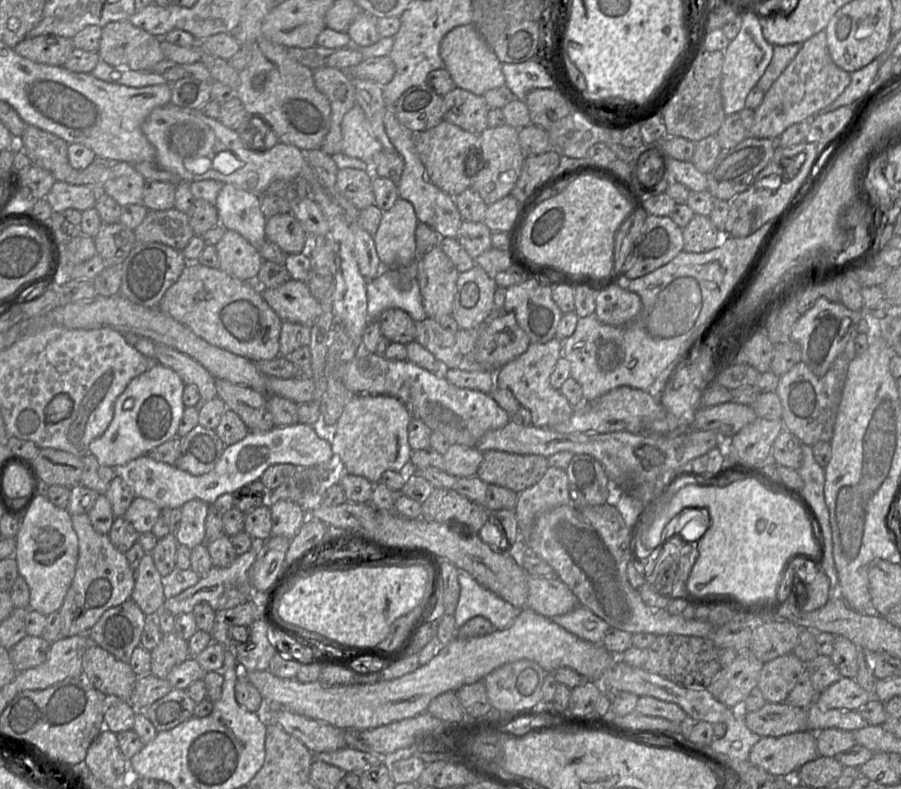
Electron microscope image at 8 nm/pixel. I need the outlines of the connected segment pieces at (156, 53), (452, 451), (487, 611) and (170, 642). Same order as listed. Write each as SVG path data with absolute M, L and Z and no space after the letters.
M129 20L115 21L102 28L97 53L101 60L111 66L127 67L134 71L151 71L158 62L165 59L161 41L161 38L134 26Z
M452 444L443 454L443 459L443 469L447 473L455 477L470 477L477 475L483 460L483 451L478 447Z
M465 571L459 572L458 581L460 595L453 614L457 628L475 616L485 617L496 630L512 624L520 609L480 585Z
M176 631L163 634L159 644L150 653L150 673L160 679L166 679L175 666L191 657L188 640Z

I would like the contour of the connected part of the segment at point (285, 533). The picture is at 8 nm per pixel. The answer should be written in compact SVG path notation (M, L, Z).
M278 500L269 503L272 515L272 536L293 539L307 519L303 505L291 500Z

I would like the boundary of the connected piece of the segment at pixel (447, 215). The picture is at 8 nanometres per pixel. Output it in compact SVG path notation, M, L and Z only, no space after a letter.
M385 104L384 127L396 152L404 160L404 170L397 184L400 198L409 201L414 207L418 221L430 226L441 238L457 238L463 219L456 206L455 198L435 186L427 177L425 167L414 144L413 132L397 119L396 106Z

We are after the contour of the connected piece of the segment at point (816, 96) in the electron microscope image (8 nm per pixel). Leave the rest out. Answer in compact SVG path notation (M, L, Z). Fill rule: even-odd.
M822 30L801 44L795 58L765 92L761 104L754 110L753 125L748 135L777 140L790 125L811 120L830 105L850 84L851 74L839 68L827 47L826 32Z

